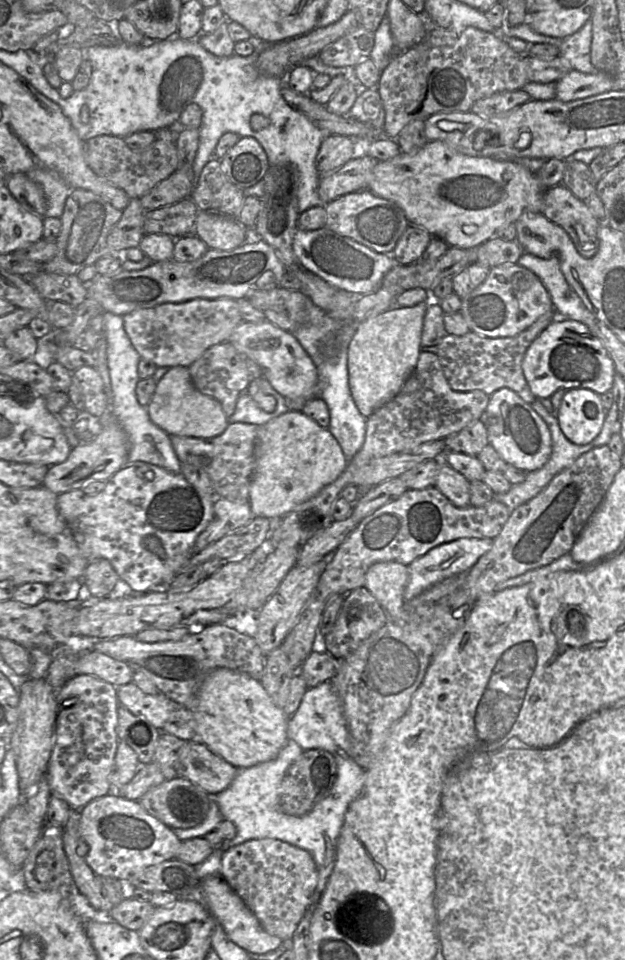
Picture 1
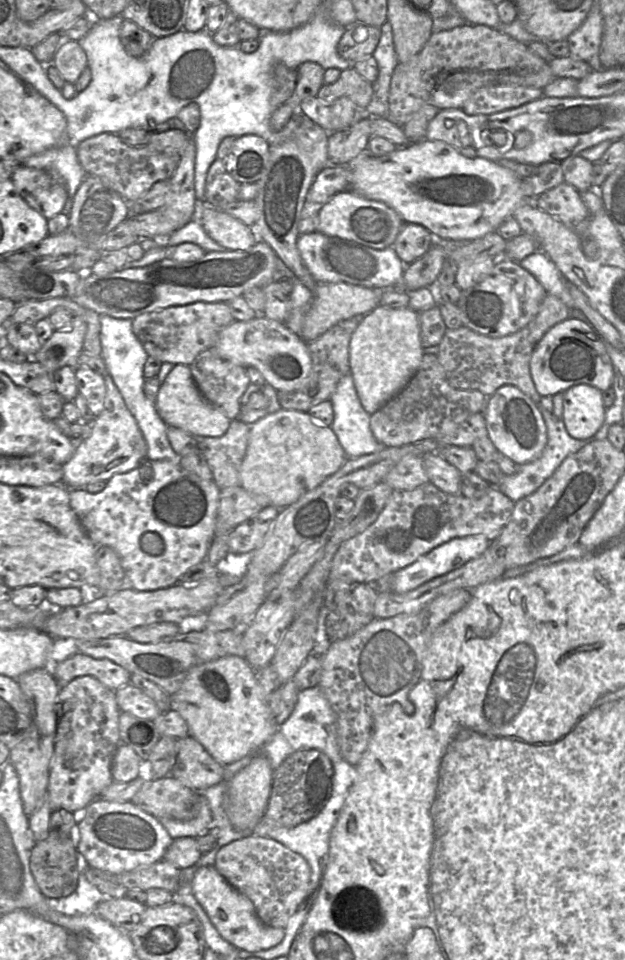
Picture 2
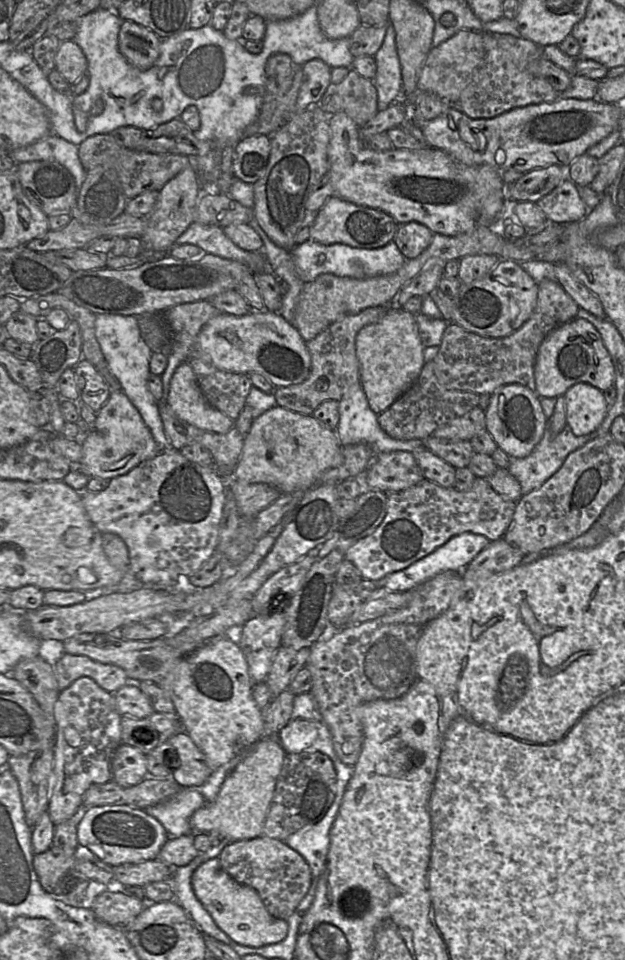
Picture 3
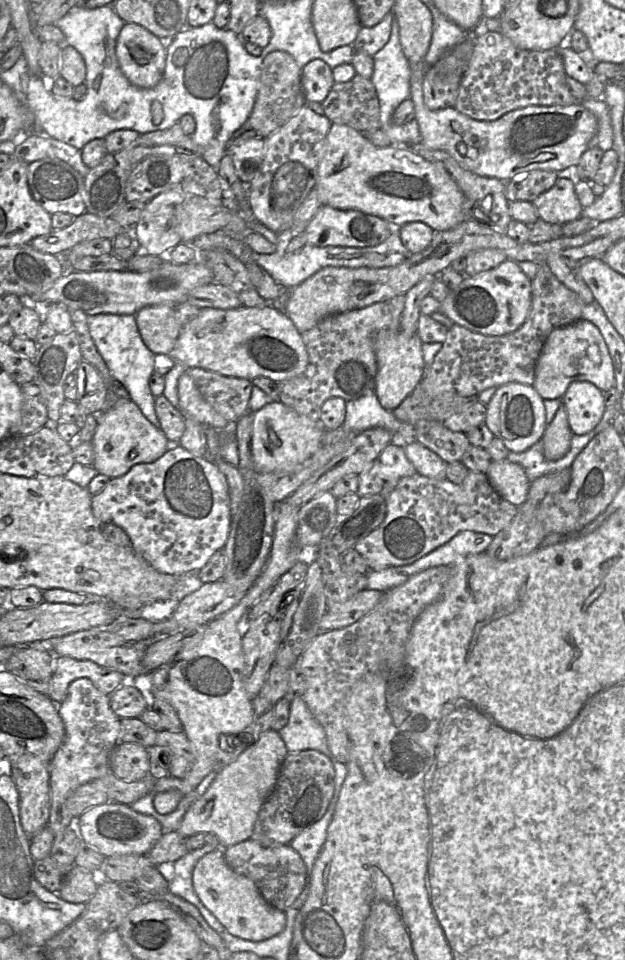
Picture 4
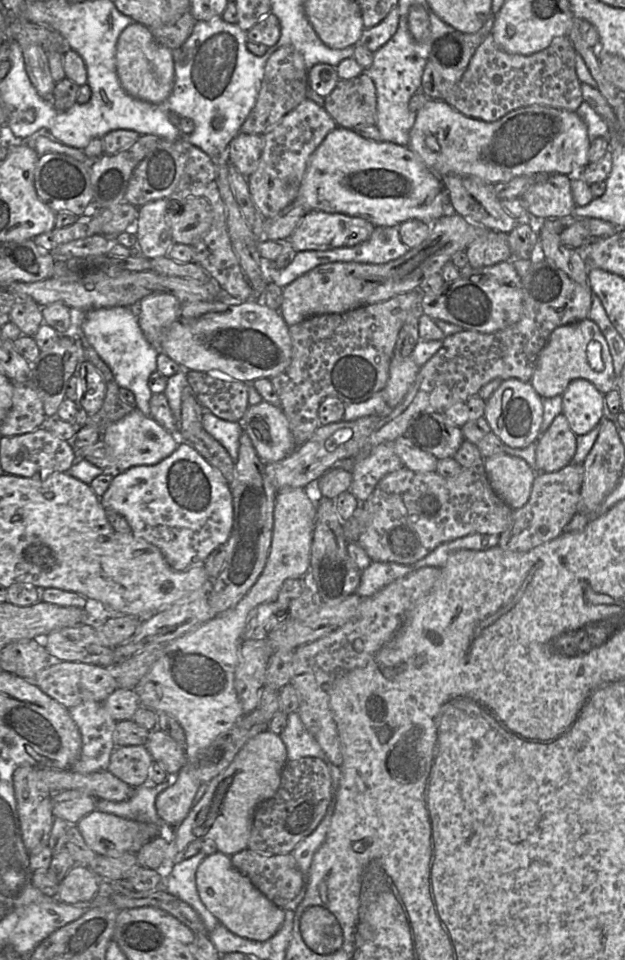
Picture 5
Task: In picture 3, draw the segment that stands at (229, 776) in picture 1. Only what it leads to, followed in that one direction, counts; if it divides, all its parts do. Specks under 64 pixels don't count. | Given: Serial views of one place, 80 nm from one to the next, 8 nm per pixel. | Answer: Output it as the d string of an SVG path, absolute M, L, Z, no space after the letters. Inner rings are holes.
M183 729L164 740L174 747L179 758L179 767L170 777L181 787L201 787L213 773L202 751Z

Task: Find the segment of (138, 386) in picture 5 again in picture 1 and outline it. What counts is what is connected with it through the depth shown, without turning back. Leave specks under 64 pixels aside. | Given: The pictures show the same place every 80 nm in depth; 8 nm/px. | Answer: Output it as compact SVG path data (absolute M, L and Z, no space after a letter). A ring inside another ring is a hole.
M102 312L101 315L106 332L106 355L112 389L110 409L128 436L128 464L146 462L179 474L181 462L174 452L171 437L151 421L146 407L141 406L137 400L136 385L140 380L138 364L141 357L125 332L123 317L110 312Z

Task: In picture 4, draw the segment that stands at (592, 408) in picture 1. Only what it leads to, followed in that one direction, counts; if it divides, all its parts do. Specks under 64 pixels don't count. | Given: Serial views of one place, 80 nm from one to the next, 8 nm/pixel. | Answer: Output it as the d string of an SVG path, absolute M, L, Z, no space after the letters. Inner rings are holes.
M575 381L569 385L563 398L568 423L576 435L591 432L601 421L607 408L604 392L588 381Z

